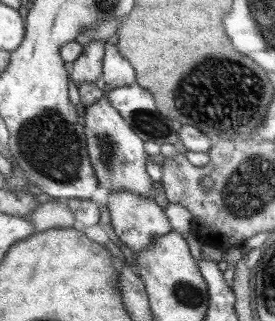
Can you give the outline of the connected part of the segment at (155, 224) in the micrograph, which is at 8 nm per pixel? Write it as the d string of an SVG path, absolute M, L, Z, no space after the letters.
M127 190L109 192L107 206L115 233L135 253L145 250L147 246L153 245L153 242L157 241L157 238L171 231L169 219L165 217L163 209L153 201L151 196L147 198Z

